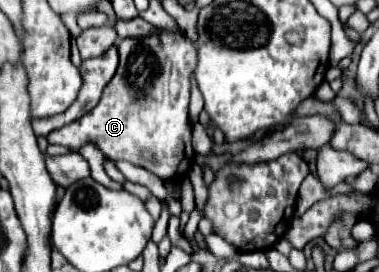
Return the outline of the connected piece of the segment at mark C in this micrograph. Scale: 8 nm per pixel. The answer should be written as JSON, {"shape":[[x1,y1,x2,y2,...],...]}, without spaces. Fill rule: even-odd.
{"shape":[[163,29,159,35,119,41,119,67,101,101,79,121,51,131,47,141,65,145,69,151,93,141,113,161,123,159,145,167,163,181,183,177,195,161,189,125,189,75,193,67,195,47,181,31,169,33],[143,151,153,153,155,161,143,161]]}

